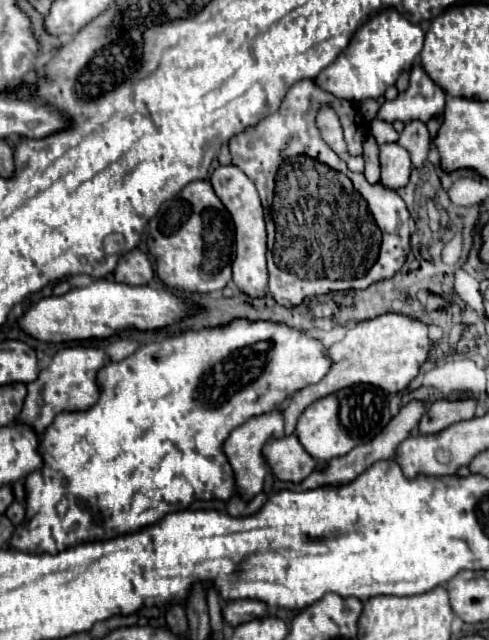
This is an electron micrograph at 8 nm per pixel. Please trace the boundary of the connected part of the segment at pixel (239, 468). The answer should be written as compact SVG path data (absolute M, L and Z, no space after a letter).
M272 412L272 414L262 414L260 418L250 418L244 426L238 426L224 442L222 450L232 466L234 472L234 482L236 482L236 492L240 494L242 500L250 500L252 496L256 496L262 490L264 484L264 476L268 472L268 466L262 460L262 448L270 438L280 438L284 436L284 420L280 412Z

